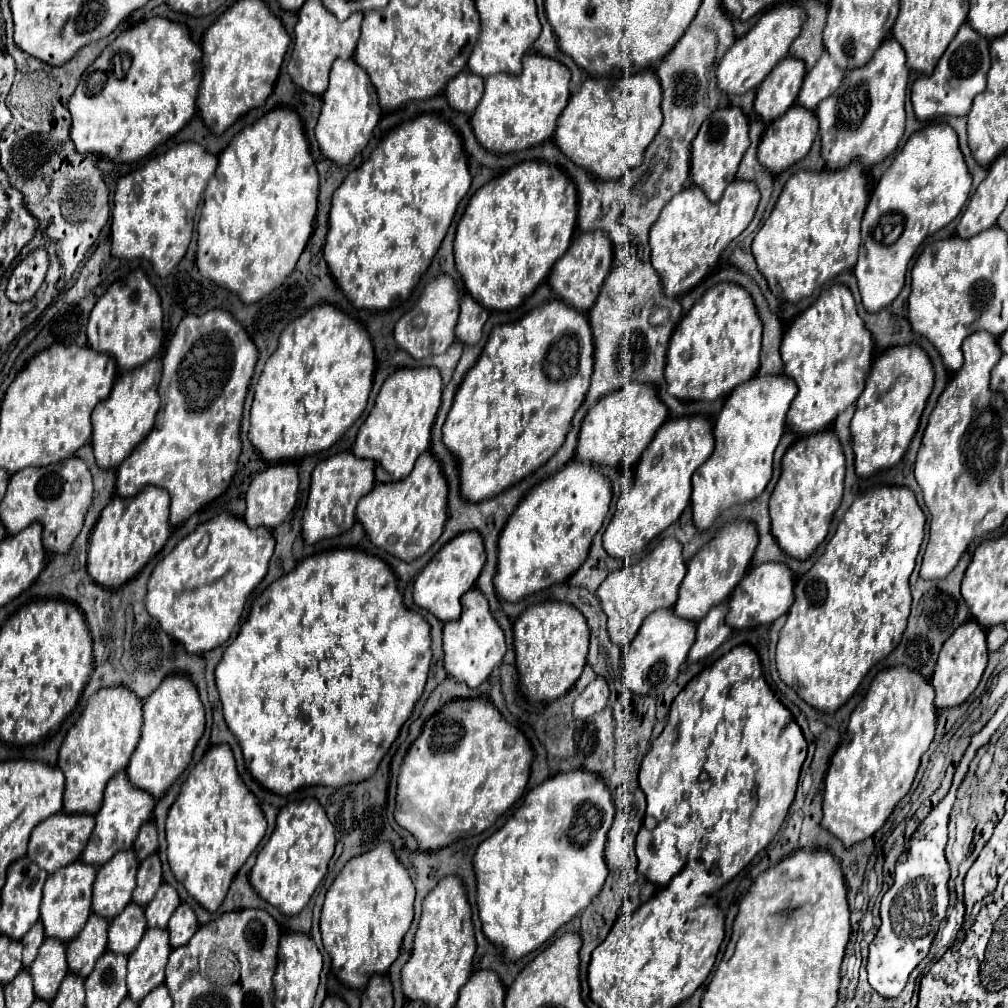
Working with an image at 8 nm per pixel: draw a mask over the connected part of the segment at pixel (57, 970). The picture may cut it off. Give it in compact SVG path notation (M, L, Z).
M47 938L39 950L39 956L29 968L35 984L35 994L43 1000L53 1000L61 980L67 976L67 970L65 944L55 938Z

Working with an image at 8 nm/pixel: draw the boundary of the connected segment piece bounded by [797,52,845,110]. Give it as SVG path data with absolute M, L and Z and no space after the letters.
M823 52L821 58L817 60L817 64L807 72L807 76L803 80L797 104L803 104L803 108L807 108L807 110L815 110L821 100L835 94L843 76L845 76L845 72L833 64L833 60L827 56L827 52Z

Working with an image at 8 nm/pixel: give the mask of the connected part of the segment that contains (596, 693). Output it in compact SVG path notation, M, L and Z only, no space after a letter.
M599 676L583 690L579 700L575 702L575 708L573 708L575 718L589 718L589 716L601 712L605 708L607 700L609 700L609 686L607 686L607 680L603 676Z

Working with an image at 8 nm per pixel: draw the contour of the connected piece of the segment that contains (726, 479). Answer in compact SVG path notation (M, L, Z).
M777 374L777 376L753 376L751 380L739 384L727 398L727 402L721 408L721 414L717 416L713 434L715 434L715 452L711 454L711 458L693 474L691 478L691 486L693 486L693 496L691 496L691 508L693 508L693 520L695 526L699 530L707 530L717 516L731 508L733 504L739 502L749 502L755 500L765 486L771 480L773 474L773 452L785 432L785 418L787 418L787 410L791 400L795 398L795 382L785 376L785 374Z

